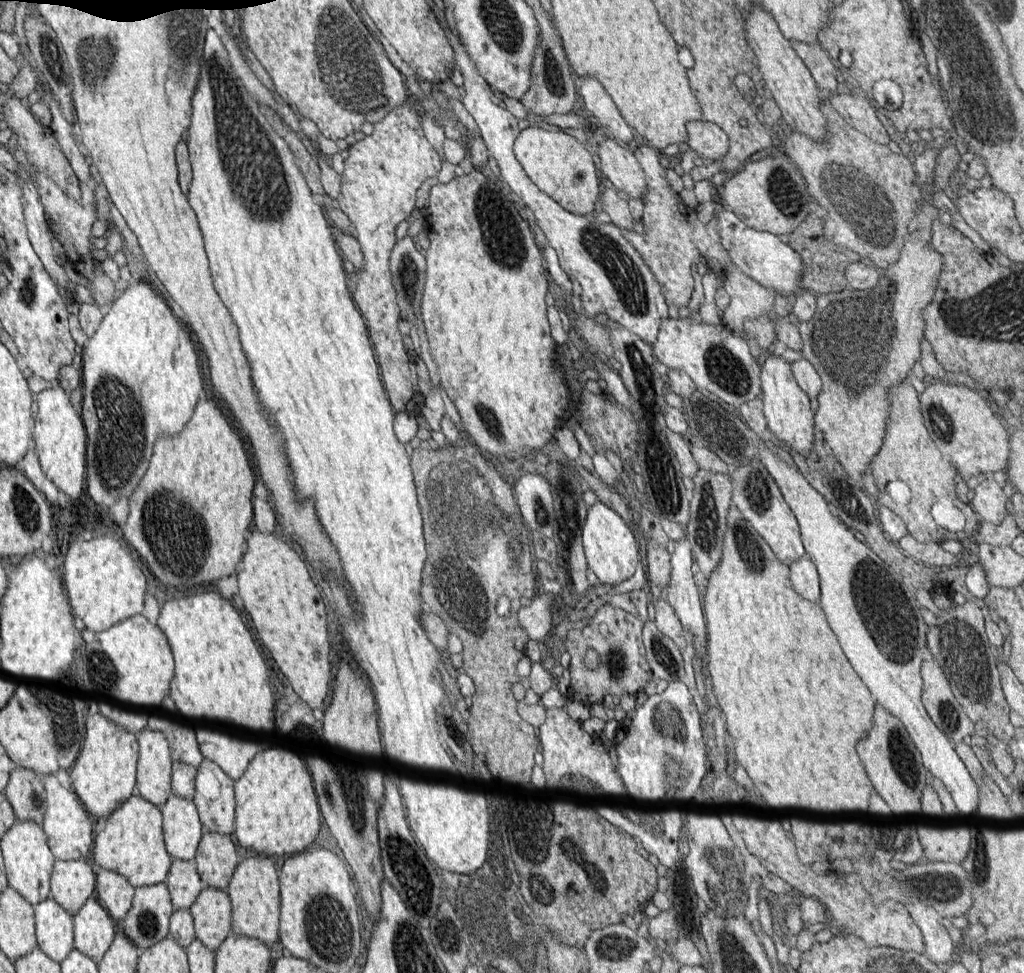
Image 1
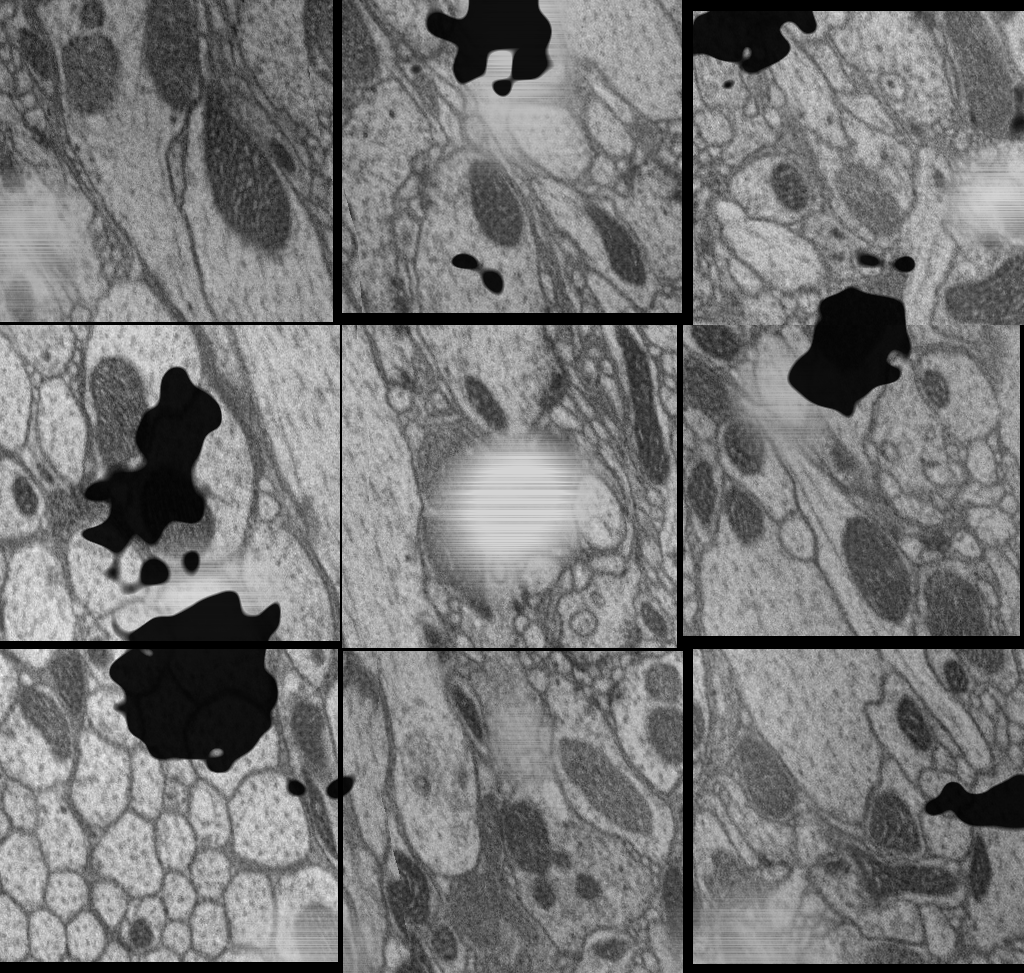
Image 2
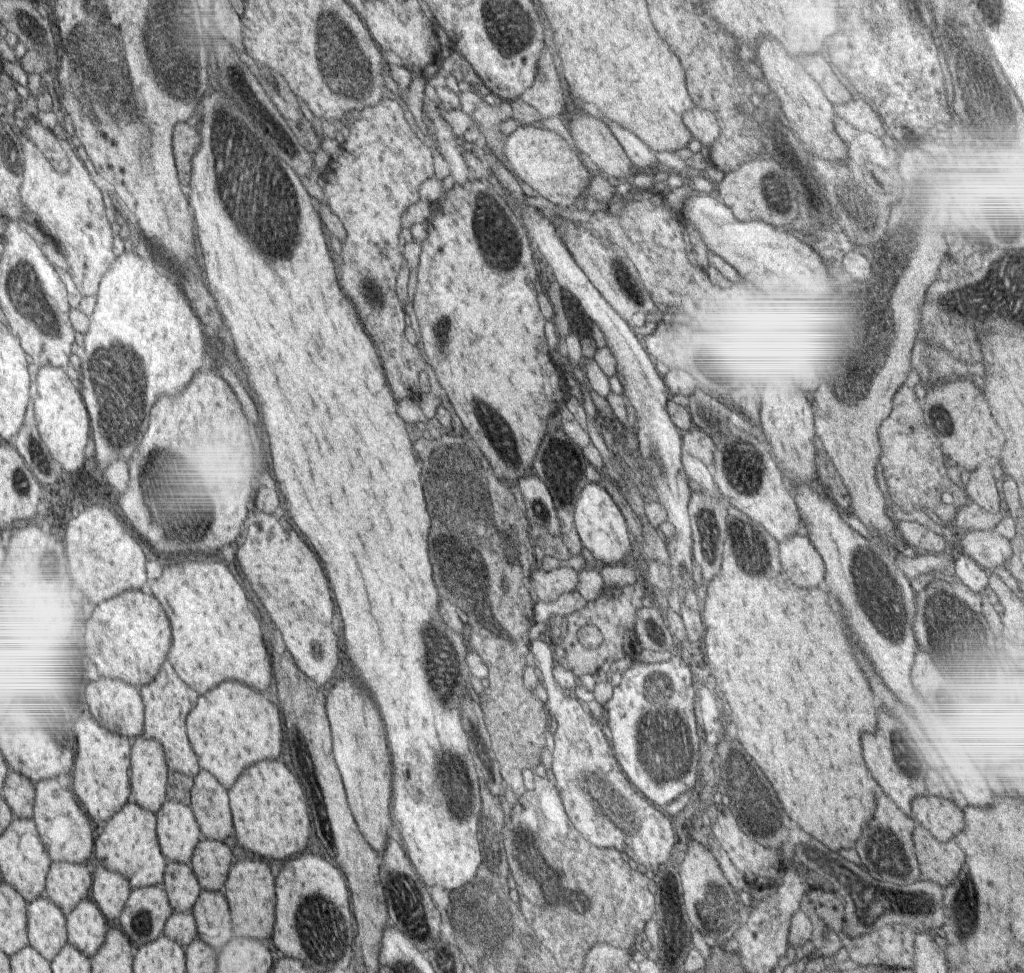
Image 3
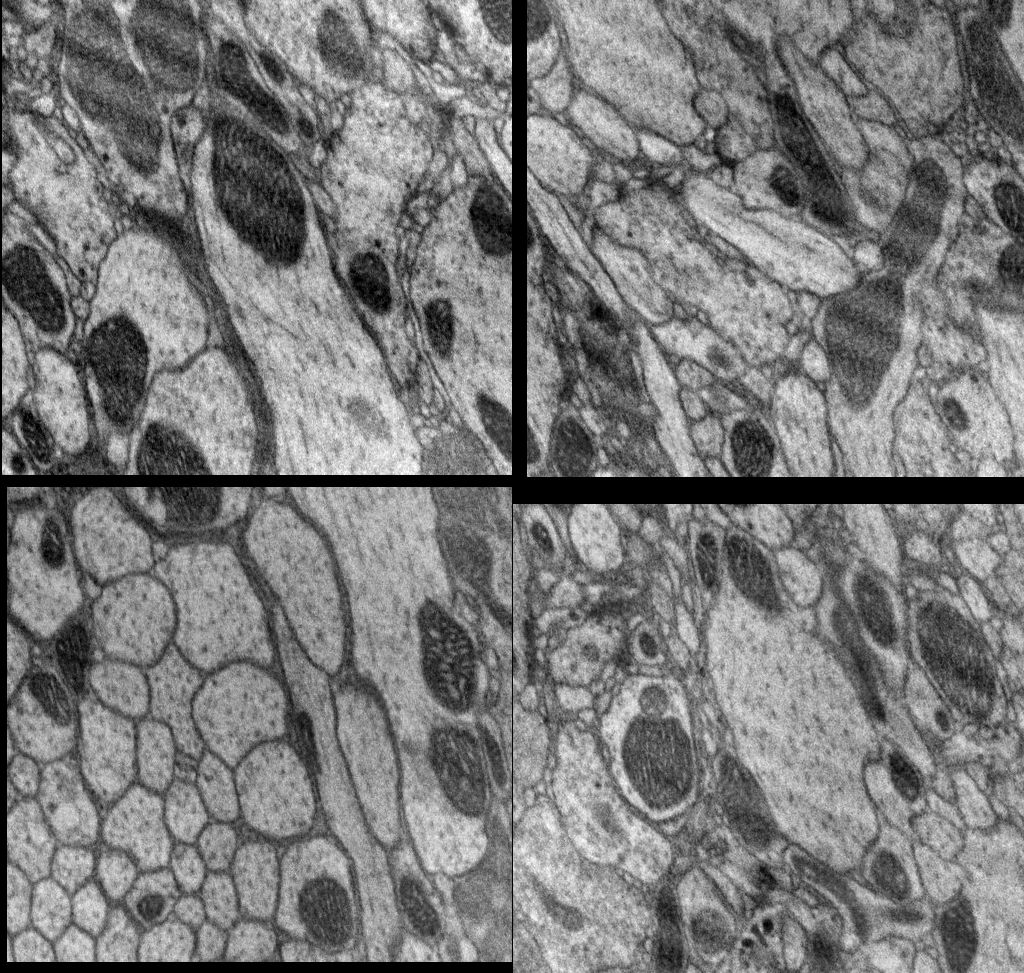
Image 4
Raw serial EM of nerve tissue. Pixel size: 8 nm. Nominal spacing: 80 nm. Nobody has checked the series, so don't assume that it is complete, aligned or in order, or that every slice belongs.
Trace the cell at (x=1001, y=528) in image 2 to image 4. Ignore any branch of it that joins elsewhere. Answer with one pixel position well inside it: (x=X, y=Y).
(x=977, y=557)

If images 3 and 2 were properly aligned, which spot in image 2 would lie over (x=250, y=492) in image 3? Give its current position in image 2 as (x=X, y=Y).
(x=250, y=499)

